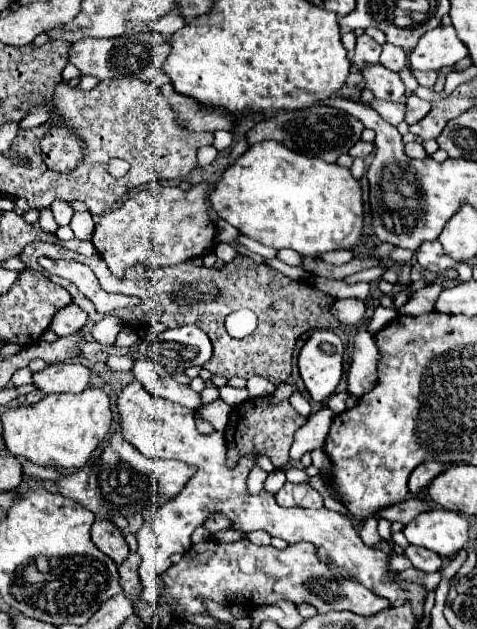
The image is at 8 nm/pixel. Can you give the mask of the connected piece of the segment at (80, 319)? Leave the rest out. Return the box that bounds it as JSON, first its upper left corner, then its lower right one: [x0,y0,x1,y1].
[49,303,89,337]

